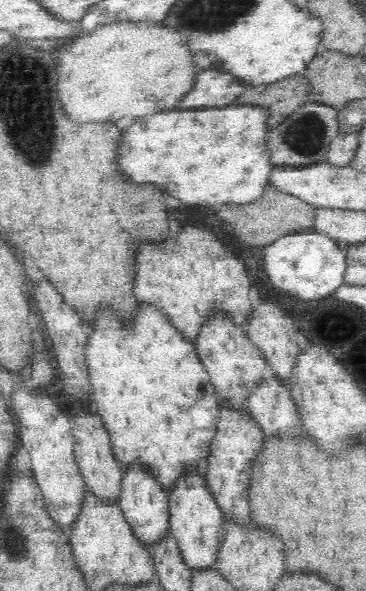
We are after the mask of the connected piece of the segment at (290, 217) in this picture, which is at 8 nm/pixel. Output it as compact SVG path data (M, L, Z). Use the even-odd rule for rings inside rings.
M269 184L264 189L262 198L258 198L254 204L244 204L244 206L224 204L218 208L216 216L229 224L238 243L250 246L254 254L258 254L263 248L289 233L304 233L313 230L315 210L316 207L310 206L301 198L286 194Z

